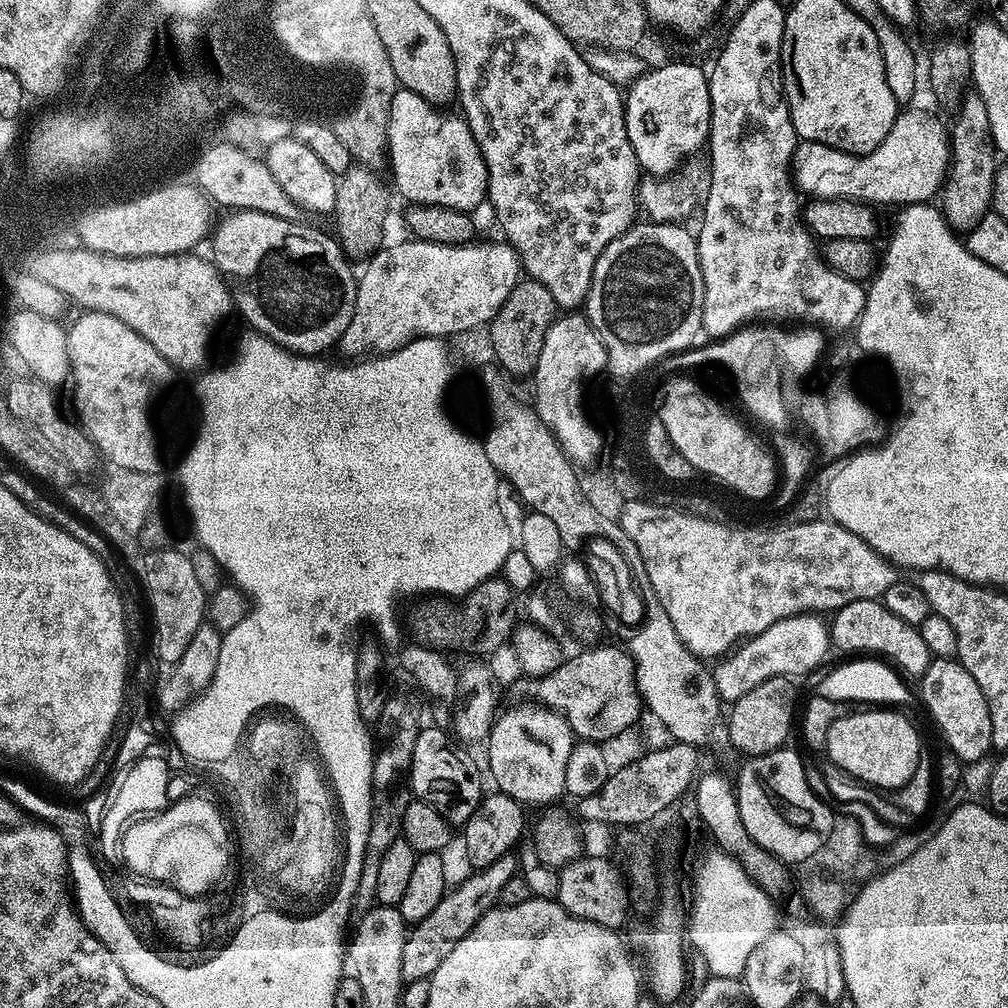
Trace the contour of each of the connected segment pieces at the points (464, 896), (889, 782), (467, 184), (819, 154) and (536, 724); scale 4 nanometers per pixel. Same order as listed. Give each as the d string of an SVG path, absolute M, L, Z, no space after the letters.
M509 854L498 858L490 866L473 871L473 876L468 876L460 885L453 887L444 893L442 902L438 902L438 906L434 906L434 911L426 914L426 918L422 918L422 922L418 922L405 935L404 945L402 946L402 974L405 981L409 980L426 980L432 977L434 970L438 970L438 966L442 966L442 962L446 958L446 954L450 954L450 950L454 950L454 946L458 946L458 942L462 942L462 938L466 938L466 934L472 932L475 926L486 913L492 908L497 907L500 895L502 894L502 886L506 886L506 882L510 882L510 878L517 875L518 864L516 868L515 855Z
M857 710L830 726L826 753L846 775L852 776L848 778L873 790L895 790L910 782L922 759L920 736L915 726L896 712L899 711Z
M400 88L389 104L392 121L388 124L386 156L392 159L395 191L414 204L433 204L471 213L488 194L488 171L478 142L463 115L441 110L435 103Z
M904 110L897 115L894 126L890 126L890 134L886 134L886 138L882 138L882 142L870 153L869 156L855 156L849 152L843 152L837 148L826 146L822 142L810 142L809 140L797 143L792 162L790 165L790 177L793 185L801 193L805 192L805 197L815 198L818 200L854 200L857 204L866 204L869 206L877 206L876 204L896 204L895 206L907 206L909 204L923 204L931 201L941 191L942 185L945 183L949 174L950 155L949 155L949 133L946 131L946 124L939 120L936 116L931 116L928 112L908 112L912 110Z
M536 710L540 712L506 712L495 717L492 732L488 735L488 768L492 771L495 787L505 796L514 798L522 806L528 804L552 804L559 796L565 795L566 762L570 762L570 754L574 737L572 728L557 712Z

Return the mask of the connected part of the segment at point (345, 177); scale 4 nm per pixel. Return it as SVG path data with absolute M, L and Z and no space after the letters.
M356 162L346 171L339 173L336 181L336 211L334 213L334 219L336 219L338 226L338 234L336 233L336 236L340 241L341 248L352 258L364 255L364 257L367 257L375 253L384 242L382 241L384 219L388 216L388 207L392 204L393 193L390 191L390 188L390 193L388 193L388 188L384 185L383 178L376 171L375 167L365 166L362 163Z

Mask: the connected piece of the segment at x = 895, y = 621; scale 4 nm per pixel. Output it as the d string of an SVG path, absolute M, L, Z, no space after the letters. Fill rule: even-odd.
M859 600L837 608L830 620L831 643L848 654L875 654L891 662L901 673L909 672L913 678L924 675L934 657L922 642L919 627L902 622L880 600Z

